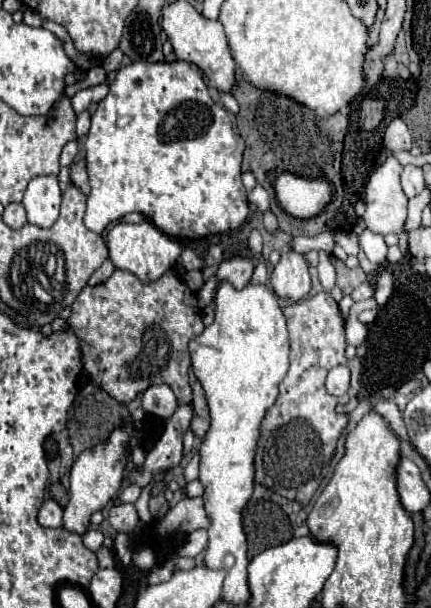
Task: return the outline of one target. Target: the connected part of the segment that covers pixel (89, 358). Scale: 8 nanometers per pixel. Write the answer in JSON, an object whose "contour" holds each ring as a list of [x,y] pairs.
{"contour":[[[169,269],[161,279],[143,285],[129,271],[115,271],[105,283],[83,287],[71,305],[69,319],[55,319],[53,331],[71,329],[81,343],[83,373],[113,399],[129,403],[151,385],[169,385],[179,403],[191,403],[187,343],[205,329],[195,293]]]}

